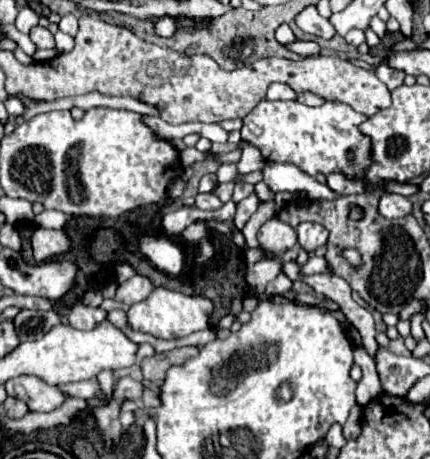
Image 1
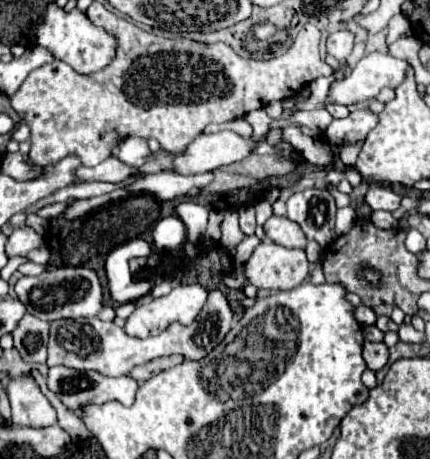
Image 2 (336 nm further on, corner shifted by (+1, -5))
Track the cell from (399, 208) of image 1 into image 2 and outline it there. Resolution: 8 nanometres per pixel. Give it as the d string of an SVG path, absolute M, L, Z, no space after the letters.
M370 185L364 201L370 205L370 209L396 211L400 207L400 195L396 195L390 187L384 185Z

